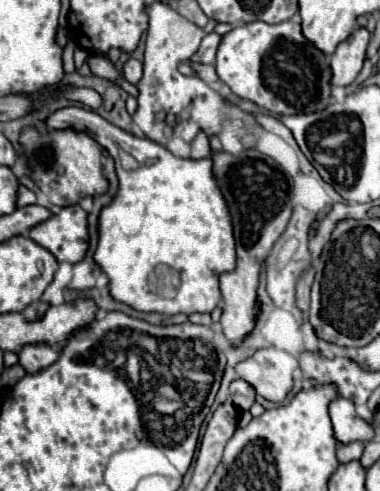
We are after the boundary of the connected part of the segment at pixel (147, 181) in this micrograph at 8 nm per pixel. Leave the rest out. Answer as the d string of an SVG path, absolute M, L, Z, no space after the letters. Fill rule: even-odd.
M66 107L66 109L60 109L56 113L52 113L48 119L46 119L46 125L50 129L74 129L74 131L82 131L82 133L88 133L92 139L96 139L96 143L100 143L116 161L116 173L118 173L118 179L120 179L120 189L118 189L118 195L114 197L114 201L104 207L104 211L100 213L100 239L98 239L98 249L94 253L94 259L96 263L100 265L100 269L110 277L110 295L116 299L116 301L122 301L138 311L152 311L152 313L164 313L164 315L176 315L176 313L212 313L220 299L222 299L222 293L220 293L220 287L218 287L218 277L226 271L234 271L236 269L236 241L234 241L234 225L232 225L232 215L228 211L228 205L224 201L224 195L214 179L214 173L212 173L212 159L206 157L206 159L182 159L182 157L176 157L172 155L168 149L164 149L162 145L150 141L150 139L140 139L136 135L130 135L128 131L112 125L110 121L106 121L104 117L100 117L98 113L94 111L88 111L88 109L80 109L80 107ZM120 151L126 151L128 155L132 155L136 161L138 161L138 167L132 169L132 171L126 171L126 169L120 169Z

